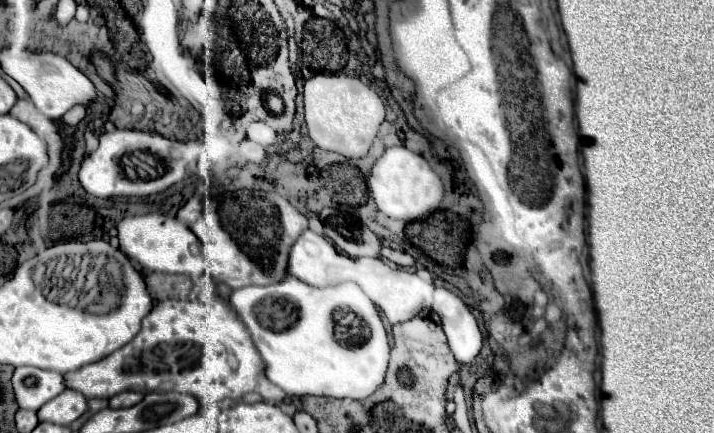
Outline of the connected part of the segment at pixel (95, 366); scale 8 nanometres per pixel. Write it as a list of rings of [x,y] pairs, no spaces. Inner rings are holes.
[[[169,299],[167,303],[157,303],[151,313],[143,319],[143,327],[133,341],[125,347],[117,349],[115,353],[99,359],[99,363],[89,363],[77,371],[69,371],[63,375],[65,387],[73,391],[81,391],[87,399],[111,399],[123,391],[183,391],[197,395],[199,399],[207,401],[223,401],[223,399],[241,399],[245,393],[255,391],[257,377],[263,373],[265,365],[261,363],[261,355],[253,345],[253,339],[237,317],[237,313],[229,307],[227,301],[217,299],[213,305],[205,305],[199,301],[175,301]]]

